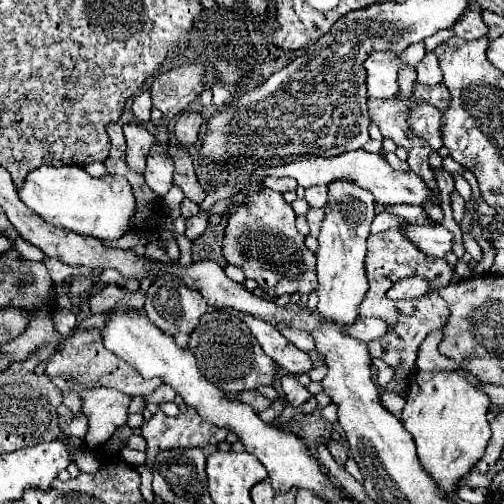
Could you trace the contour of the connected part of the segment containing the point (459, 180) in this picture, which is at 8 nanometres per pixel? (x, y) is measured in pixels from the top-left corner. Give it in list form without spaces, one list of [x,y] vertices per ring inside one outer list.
[[[461,174],[454,175],[455,189],[460,196],[467,202],[474,200],[472,190],[469,183],[463,178]]]

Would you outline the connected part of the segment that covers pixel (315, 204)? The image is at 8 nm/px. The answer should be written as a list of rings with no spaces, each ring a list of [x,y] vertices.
[[[312,186],[312,188],[306,190],[304,198],[306,198],[306,202],[312,208],[324,208],[324,204],[326,204],[326,192],[328,192],[326,186]]]

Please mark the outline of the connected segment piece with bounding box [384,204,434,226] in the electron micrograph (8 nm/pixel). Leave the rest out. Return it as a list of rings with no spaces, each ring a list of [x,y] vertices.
[[[400,204],[400,206],[384,206],[386,212],[392,212],[396,216],[406,218],[410,224],[416,226],[432,226],[434,220],[426,214],[426,210],[422,206],[408,206],[408,204]]]

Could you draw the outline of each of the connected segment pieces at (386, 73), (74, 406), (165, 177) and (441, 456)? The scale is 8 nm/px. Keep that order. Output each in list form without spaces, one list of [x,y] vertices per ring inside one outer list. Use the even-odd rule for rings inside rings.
[[[416,42],[408,46],[404,52],[374,52],[364,62],[368,78],[368,98],[394,98],[398,94],[398,72],[402,66],[416,66],[424,58],[424,42]]]
[[[68,390],[68,392],[62,392],[62,396],[64,396],[62,404],[64,404],[64,406],[66,406],[68,410],[72,410],[72,412],[80,412],[80,406],[82,406],[82,400],[80,400],[80,396],[78,396],[76,392]]]
[[[158,126],[154,130],[156,134],[156,144],[148,156],[148,164],[146,164],[146,172],[144,172],[144,178],[146,178],[146,184],[158,194],[158,196],[164,196],[170,188],[172,188],[172,164],[168,158],[162,156],[162,150],[164,146],[168,144],[168,130],[166,126]]]
[[[460,368],[450,372],[416,370],[408,382],[402,424],[414,436],[418,458],[440,484],[444,496],[456,488],[458,480],[464,478],[484,454],[490,440],[490,424],[486,420],[488,406],[488,394],[484,394],[478,384],[474,384],[474,378]]]

